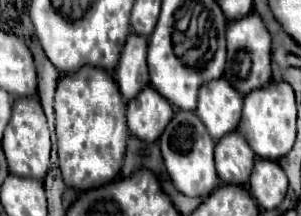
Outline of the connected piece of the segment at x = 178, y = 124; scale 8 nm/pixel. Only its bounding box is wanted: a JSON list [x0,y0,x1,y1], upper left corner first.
[159,111,219,197]

